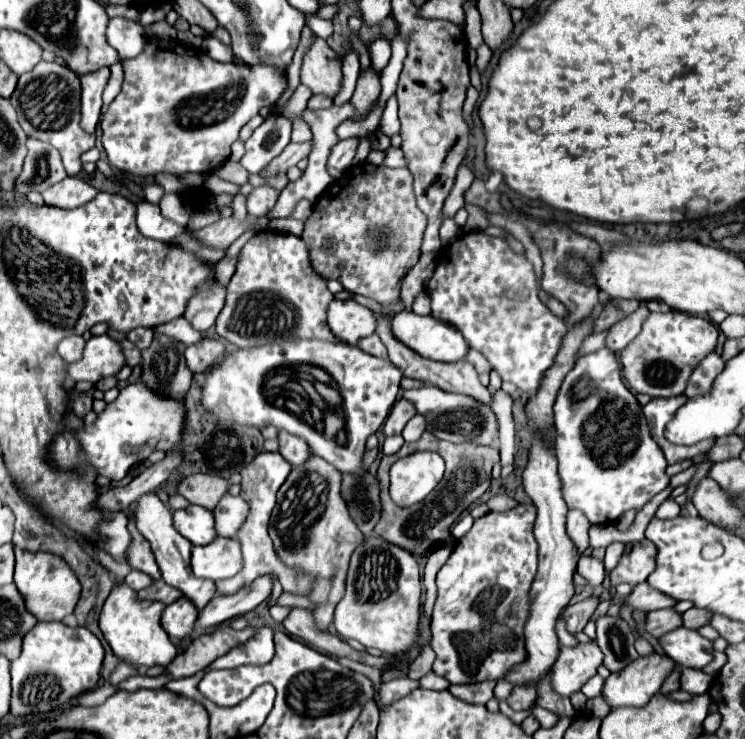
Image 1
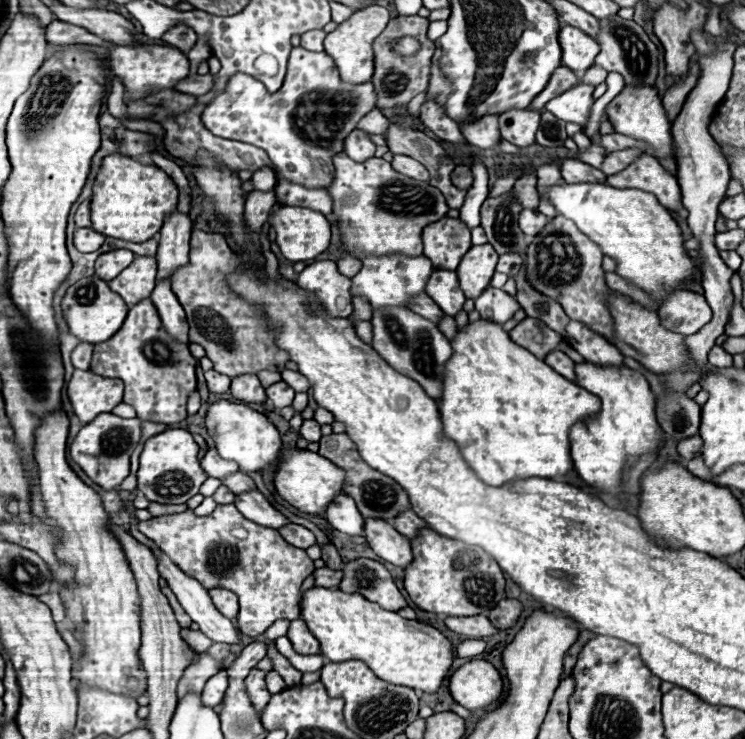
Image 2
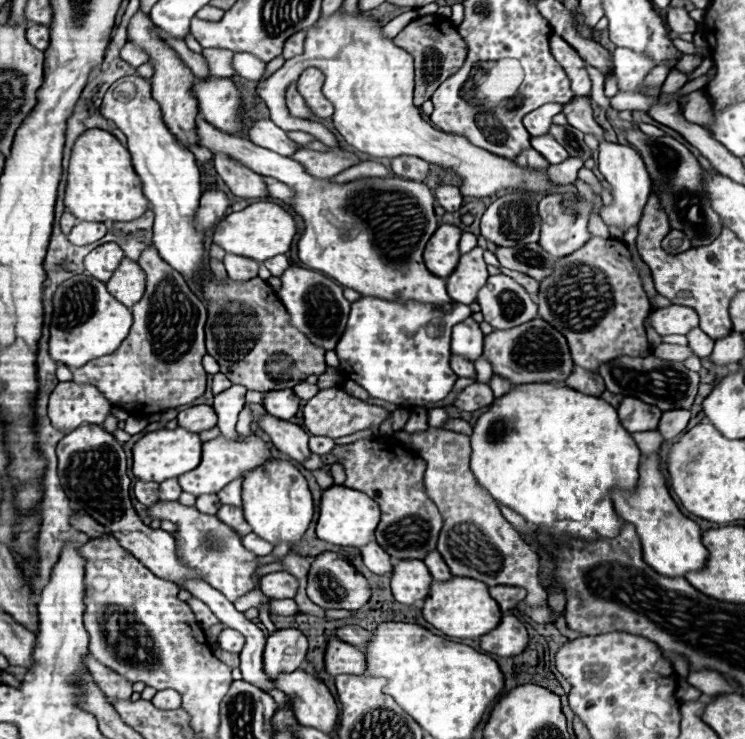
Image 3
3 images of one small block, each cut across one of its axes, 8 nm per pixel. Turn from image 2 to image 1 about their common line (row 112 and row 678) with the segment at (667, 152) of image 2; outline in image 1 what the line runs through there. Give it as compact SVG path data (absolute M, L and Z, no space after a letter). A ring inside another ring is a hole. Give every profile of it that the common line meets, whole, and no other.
M664 654L638 656L622 672L608 676L604 684L604 698L612 708L618 706L644 706L660 692L666 676L676 668L676 662Z

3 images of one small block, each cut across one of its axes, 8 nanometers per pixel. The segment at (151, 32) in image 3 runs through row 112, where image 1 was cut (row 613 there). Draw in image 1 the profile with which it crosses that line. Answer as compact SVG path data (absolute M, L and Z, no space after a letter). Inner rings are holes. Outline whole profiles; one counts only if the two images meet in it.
M180 598L174 604L166 606L166 610L162 612L162 626L166 628L170 638L184 638L194 630L196 618L196 606L188 598Z

